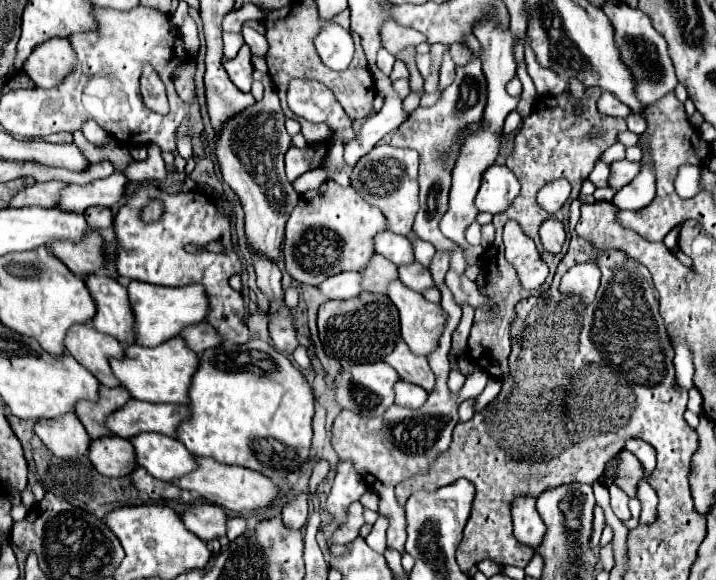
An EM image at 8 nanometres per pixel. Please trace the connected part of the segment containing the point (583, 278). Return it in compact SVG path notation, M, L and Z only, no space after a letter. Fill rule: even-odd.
M584 262L584 264L578 264L578 266L570 268L564 274L560 290L564 294L578 296L586 304L586 302L594 301L598 286L600 286L600 270L598 270L598 266L592 264L592 262Z

